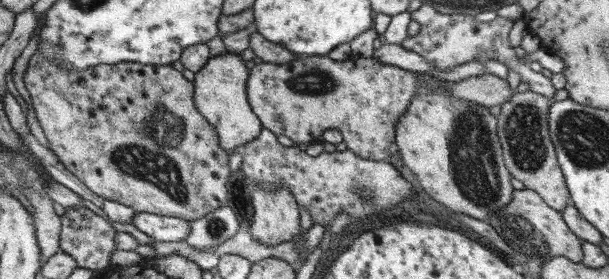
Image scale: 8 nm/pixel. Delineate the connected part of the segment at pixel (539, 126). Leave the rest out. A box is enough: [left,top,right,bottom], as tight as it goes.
[497,92,571,211]

